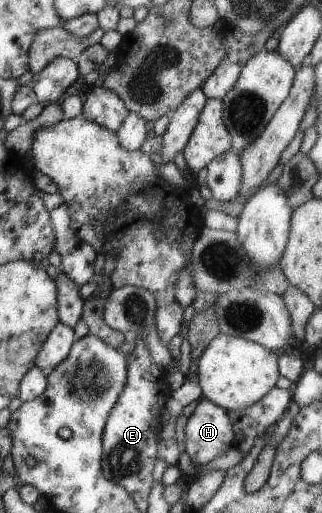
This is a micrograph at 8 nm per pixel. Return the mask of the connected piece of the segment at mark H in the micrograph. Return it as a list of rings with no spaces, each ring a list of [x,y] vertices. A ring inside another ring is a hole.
[[[206,398],[197,400],[193,413],[185,423],[185,453],[195,467],[203,467],[231,447],[231,421],[223,408]]]

